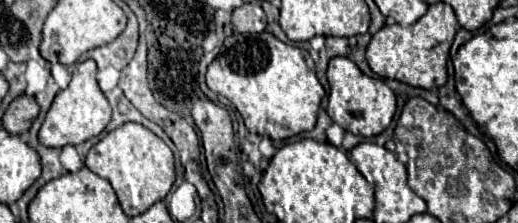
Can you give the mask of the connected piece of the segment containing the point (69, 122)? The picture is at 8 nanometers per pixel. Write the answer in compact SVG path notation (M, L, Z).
M84 60L76 66L74 74L72 74L72 82L68 84L68 88L60 90L42 122L42 128L38 132L38 140L40 144L52 148L52 146L66 146L66 144L82 144L94 136L98 136L106 124L110 122L112 110L108 100L104 98L104 94L98 88L96 82L96 62L94 60Z

